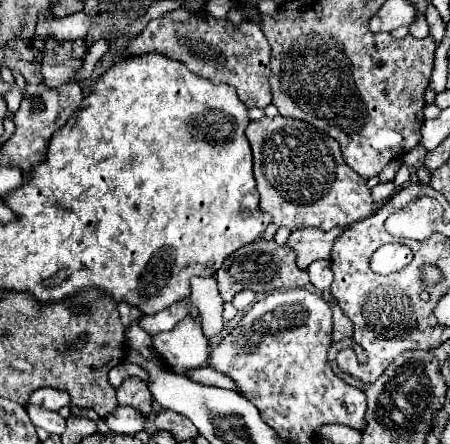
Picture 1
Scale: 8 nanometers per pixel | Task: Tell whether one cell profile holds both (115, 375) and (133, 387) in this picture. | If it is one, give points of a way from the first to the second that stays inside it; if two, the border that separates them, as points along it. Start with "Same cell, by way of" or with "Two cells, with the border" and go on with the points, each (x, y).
Two cells, with the border (116, 390), (121, 386), (121, 383), (125, 381), (125, 379), (128, 379), (130, 376), (140, 377), (141, 379), (143, 379), (143, 381), (148, 382)

